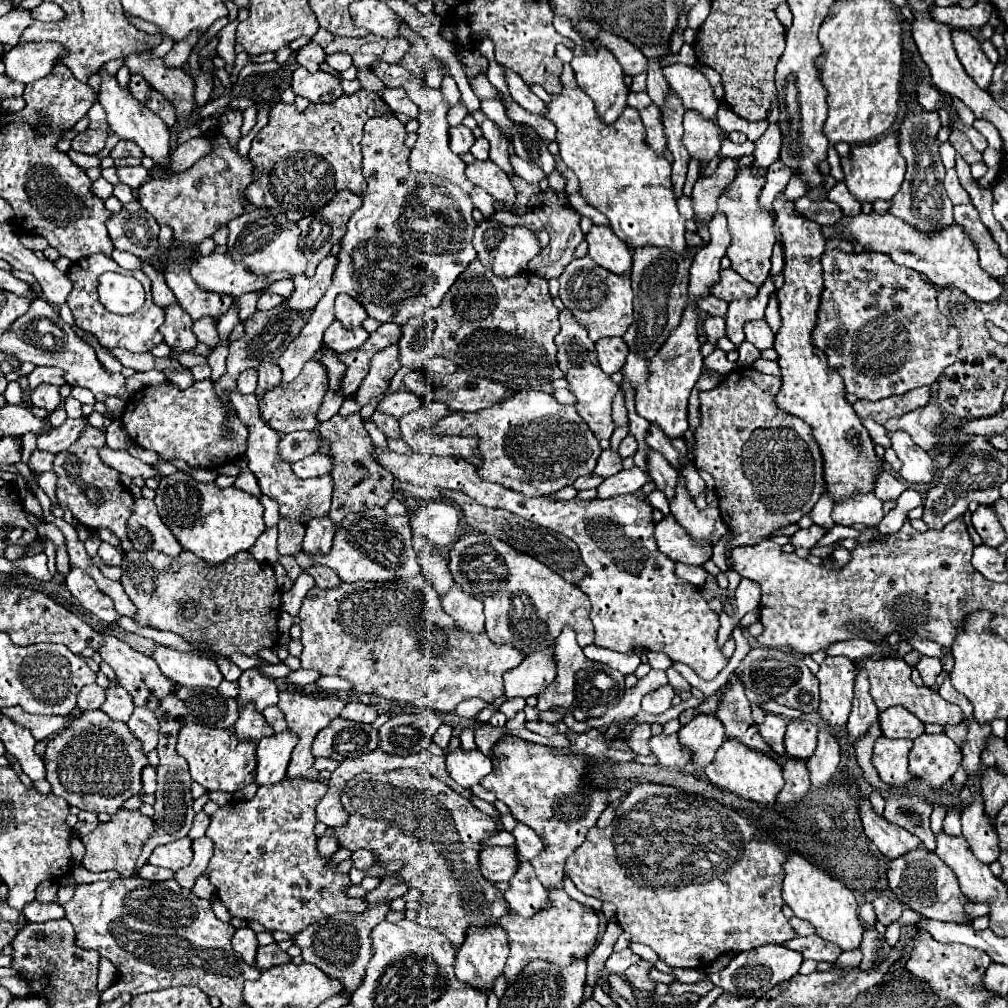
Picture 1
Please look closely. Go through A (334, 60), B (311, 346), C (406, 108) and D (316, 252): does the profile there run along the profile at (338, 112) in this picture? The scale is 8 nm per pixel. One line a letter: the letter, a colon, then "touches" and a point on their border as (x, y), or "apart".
A: apart
B: touches (361, 149)
C: touches (385, 103)
D: touches (330, 201)

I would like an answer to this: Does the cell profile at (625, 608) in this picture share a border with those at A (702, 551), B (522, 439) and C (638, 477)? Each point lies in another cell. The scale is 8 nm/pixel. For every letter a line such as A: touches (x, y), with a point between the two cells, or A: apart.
A: touches (659, 548)
B: touches (510, 488)
C: touches (618, 494)

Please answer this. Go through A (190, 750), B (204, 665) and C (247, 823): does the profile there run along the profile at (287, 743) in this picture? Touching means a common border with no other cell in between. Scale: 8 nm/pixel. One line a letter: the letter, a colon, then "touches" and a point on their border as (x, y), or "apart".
A: touches (256, 761)
B: apart
C: touches (272, 784)

